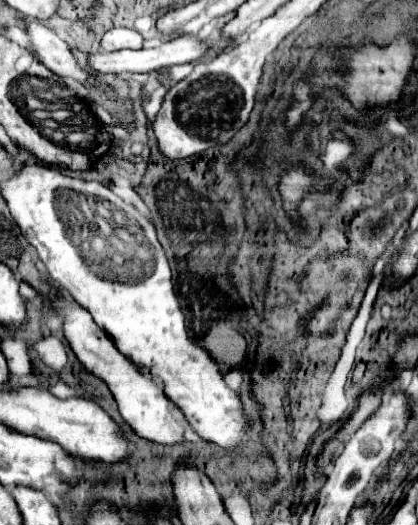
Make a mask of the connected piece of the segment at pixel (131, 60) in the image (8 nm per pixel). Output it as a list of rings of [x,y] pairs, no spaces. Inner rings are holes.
[[[176,37],[172,41],[162,43],[160,47],[152,47],[152,49],[138,49],[138,51],[130,51],[130,49],[122,49],[122,51],[114,51],[114,53],[94,53],[88,57],[88,65],[92,71],[102,73],[102,75],[124,75],[124,73],[150,73],[150,71],[160,71],[164,67],[172,67],[172,65],[180,65],[180,63],[192,63],[196,59],[200,59],[206,53],[208,45],[202,43],[200,39],[192,39],[192,37]]]

